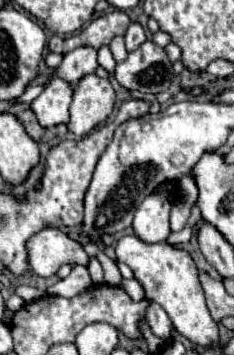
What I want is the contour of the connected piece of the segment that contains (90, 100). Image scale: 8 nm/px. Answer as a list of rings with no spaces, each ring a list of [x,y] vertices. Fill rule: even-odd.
[[[88,74],[74,88],[74,98],[70,106],[70,122],[68,130],[82,138],[100,122],[104,122],[116,104],[116,92],[110,80],[98,78],[96,74]]]

